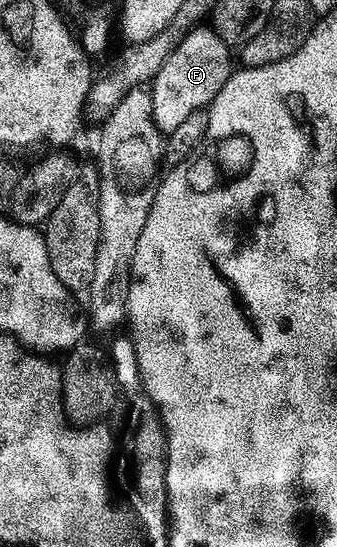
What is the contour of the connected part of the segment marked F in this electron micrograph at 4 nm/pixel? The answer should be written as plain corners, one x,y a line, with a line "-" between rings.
200,25
195,27
169,53
165,65
156,73
149,84
151,104
153,105
153,121
160,131
166,133
177,129
177,125
185,122
189,113
201,111
211,106
211,102
221,93
221,85
231,76
232,48
217,37
217,33
210,26

